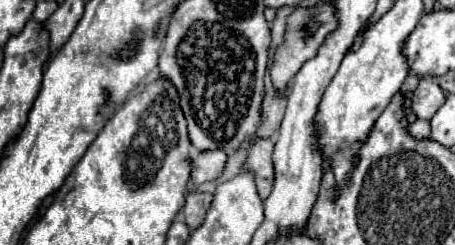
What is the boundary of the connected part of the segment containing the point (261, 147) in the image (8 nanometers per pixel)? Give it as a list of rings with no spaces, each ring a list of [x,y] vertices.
[[[259,139],[251,151],[249,151],[249,157],[245,161],[245,167],[247,169],[253,169],[255,171],[255,183],[257,183],[257,193],[259,197],[265,201],[273,189],[273,179],[275,179],[275,173],[273,173],[273,141],[269,139]]]

